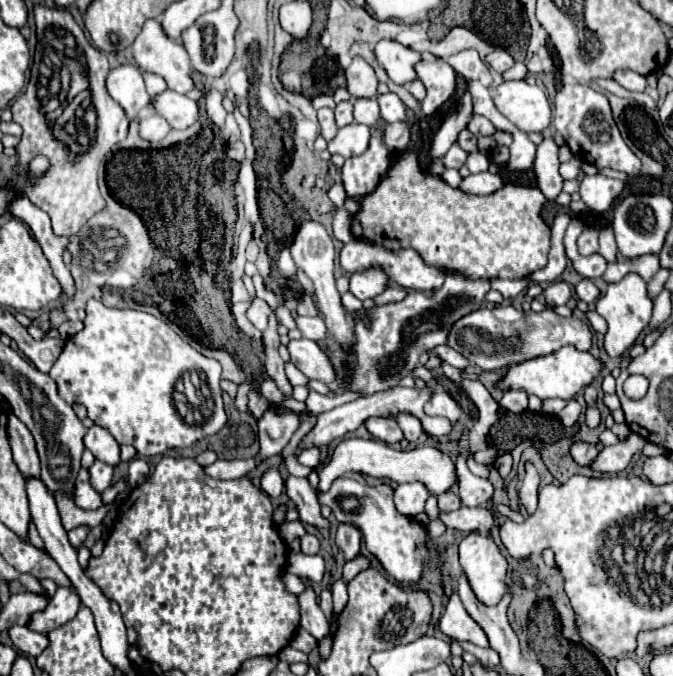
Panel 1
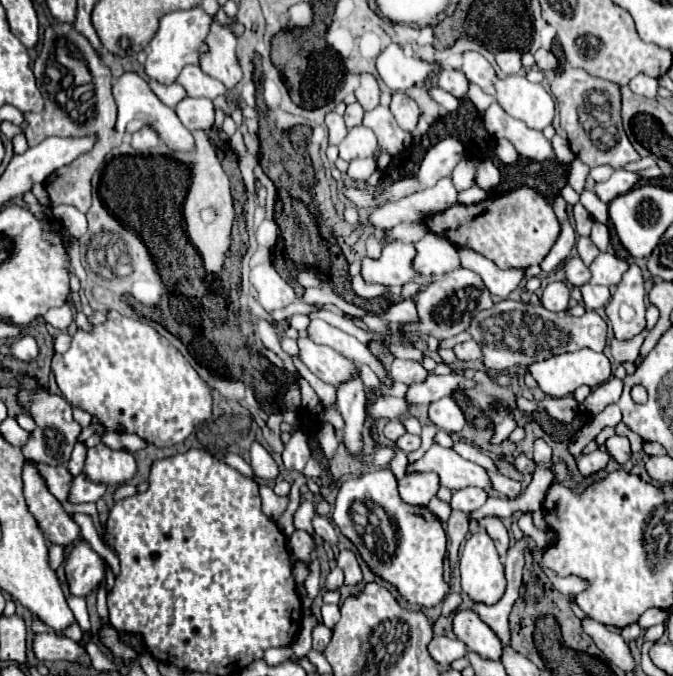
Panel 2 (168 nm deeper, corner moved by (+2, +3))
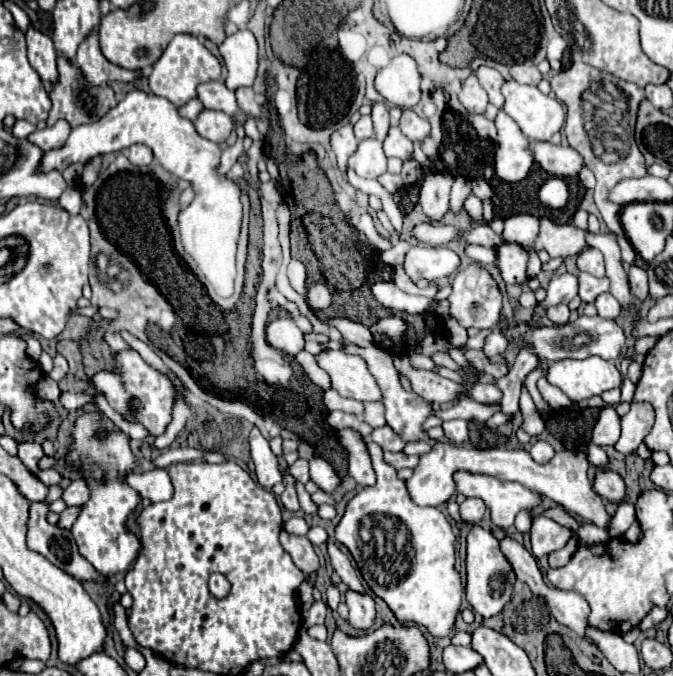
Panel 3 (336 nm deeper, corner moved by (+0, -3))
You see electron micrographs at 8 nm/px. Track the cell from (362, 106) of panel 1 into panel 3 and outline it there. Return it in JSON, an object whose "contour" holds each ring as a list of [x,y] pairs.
{"contour":[[[390,128],[386,140],[384,140],[384,152],[386,156],[396,156],[400,160],[410,160],[412,152],[414,152],[414,144],[412,140],[408,140],[400,128]]]}

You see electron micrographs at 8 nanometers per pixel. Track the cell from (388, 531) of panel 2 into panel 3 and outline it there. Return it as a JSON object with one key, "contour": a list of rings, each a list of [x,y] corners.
{"contour":[[[368,442],[368,452],[372,456],[378,482],[372,488],[362,488],[348,502],[344,516],[336,526],[336,540],[350,550],[366,584],[372,588],[372,592],[378,598],[382,598],[388,604],[388,608],[394,612],[400,624],[406,624],[406,626],[416,624],[426,628],[426,632],[434,638],[446,638],[452,634],[456,616],[460,614],[462,592],[464,592],[460,574],[454,568],[456,536],[452,532],[452,526],[438,508],[432,508],[432,506],[420,508],[410,500],[406,482],[402,482],[396,476],[396,468],[392,468],[382,460],[382,448],[376,442]]]}

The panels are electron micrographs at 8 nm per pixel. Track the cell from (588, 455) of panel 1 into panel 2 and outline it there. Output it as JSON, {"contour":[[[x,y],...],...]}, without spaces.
{"contour":[[[594,450],[594,452],[590,452],[590,454],[578,456],[578,458],[576,458],[576,464],[578,464],[578,470],[580,470],[582,476],[590,476],[590,474],[594,474],[594,472],[598,472],[598,470],[604,470],[606,464],[608,464],[608,460],[610,460],[610,456],[608,456],[606,452]]]}

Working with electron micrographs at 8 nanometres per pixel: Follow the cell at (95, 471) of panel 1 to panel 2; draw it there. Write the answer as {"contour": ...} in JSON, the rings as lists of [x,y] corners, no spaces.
{"contour":[[[78,474],[72,482],[70,502],[96,502],[104,492],[106,486],[102,486],[102,482],[90,482],[86,474]]]}

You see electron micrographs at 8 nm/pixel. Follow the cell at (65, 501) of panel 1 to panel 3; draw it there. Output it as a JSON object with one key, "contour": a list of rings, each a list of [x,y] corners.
{"contour":[[[36,502],[30,506],[28,548],[42,554],[54,566],[80,582],[104,584],[108,578],[96,572],[96,568],[88,560],[84,560],[84,556],[80,556],[76,540],[72,540],[72,532],[48,524],[46,514],[48,506],[44,502]]]}

